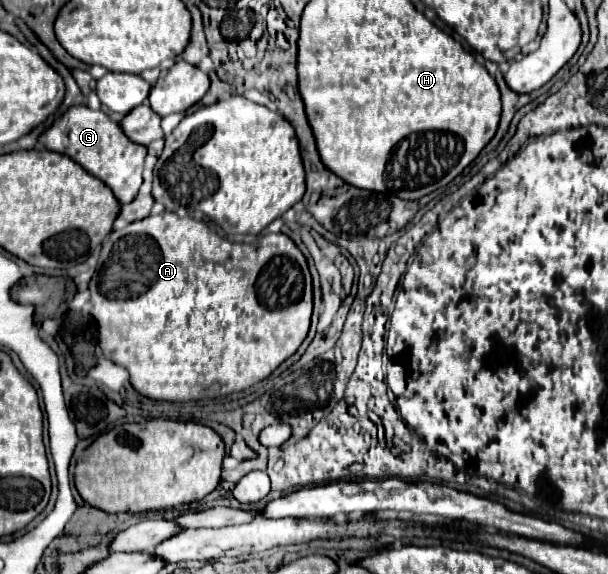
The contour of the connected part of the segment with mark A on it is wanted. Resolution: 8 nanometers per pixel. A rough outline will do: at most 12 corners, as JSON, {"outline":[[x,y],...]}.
{"outline":[[284,234],[108,236],[102,354],[154,400],[246,390],[310,328]]}

